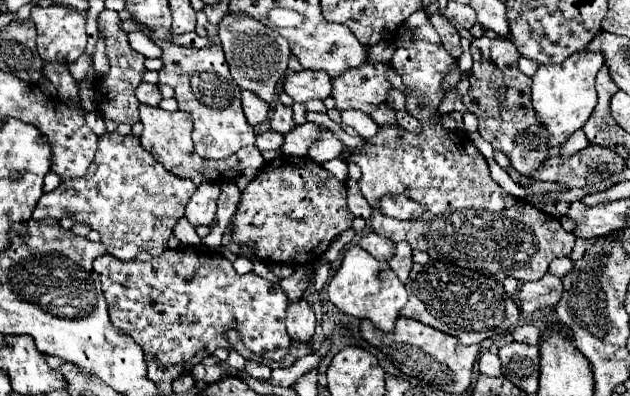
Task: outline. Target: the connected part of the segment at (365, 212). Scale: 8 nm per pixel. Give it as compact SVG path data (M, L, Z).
M348 180L348 208L354 212L354 216L368 220L372 216L372 206L360 192L360 184L356 180Z

